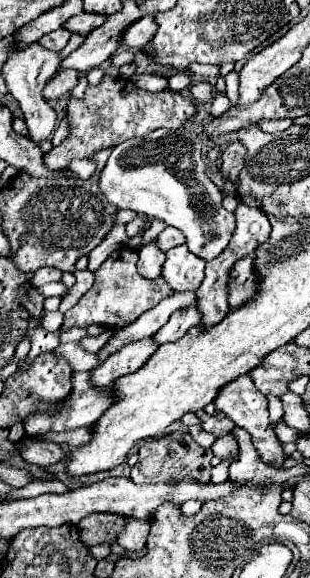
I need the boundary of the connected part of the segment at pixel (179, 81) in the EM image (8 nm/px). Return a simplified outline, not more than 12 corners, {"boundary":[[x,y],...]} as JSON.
{"boundary":[[177,72],[170,77],[168,87],[179,92],[190,86],[186,73]]}

